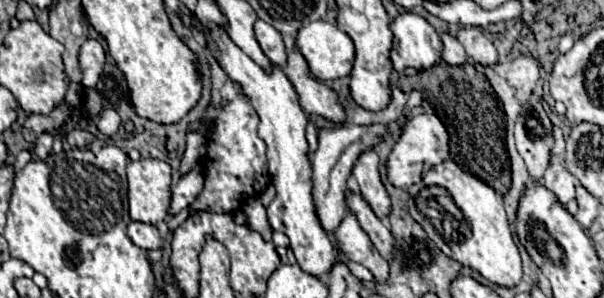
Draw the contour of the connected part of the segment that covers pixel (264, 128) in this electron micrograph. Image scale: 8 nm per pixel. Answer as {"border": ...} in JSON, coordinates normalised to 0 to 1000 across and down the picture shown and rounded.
{"border":[[[325,67],[318,94],[338,121],[341,154],[351,168],[358,208],[374,242],[374,255],[397,295],[397,309],[417,342],[421,369],[430,389],[427,456],[440,477],[440,523],[444,523],[444,564],[450,584],[450,611],[457,624],[457,664],[440,698],[444,752],[454,779],[470,779],[483,812],[483,846],[493,872],[493,893],[530,940],[543,926],[543,906],[550,906],[550,879],[556,879],[556,832],[550,826],[543,785],[533,772],[517,678],[517,564],[510,537],[510,477],[507,477],[507,416],[510,396],[493,342],[493,315],[477,268],[477,255],[460,221],[447,221],[440,242],[430,215],[424,215],[411,181],[404,181],[377,121],[371,87],[344,94],[334,74]]]}

